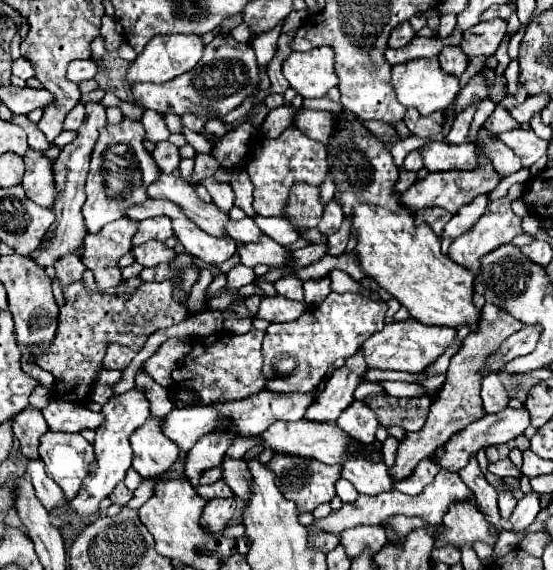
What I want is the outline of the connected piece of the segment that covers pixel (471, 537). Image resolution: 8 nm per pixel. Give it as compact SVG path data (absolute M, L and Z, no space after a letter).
M471 500L453 502L453 506L449 506L443 518L443 523L447 526L445 538L437 540L434 543L435 548L440 548L445 544L455 544L455 546L461 546L465 542L473 544L477 540L483 540L489 546L495 546L497 542L497 534L491 530L489 522Z

